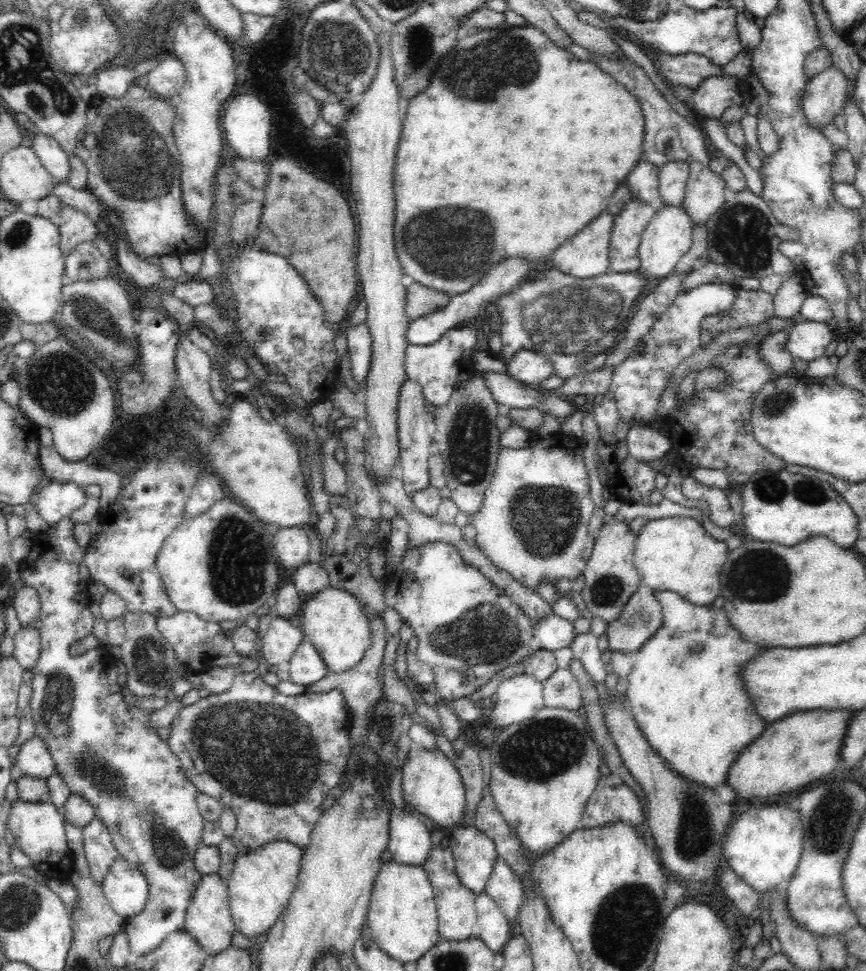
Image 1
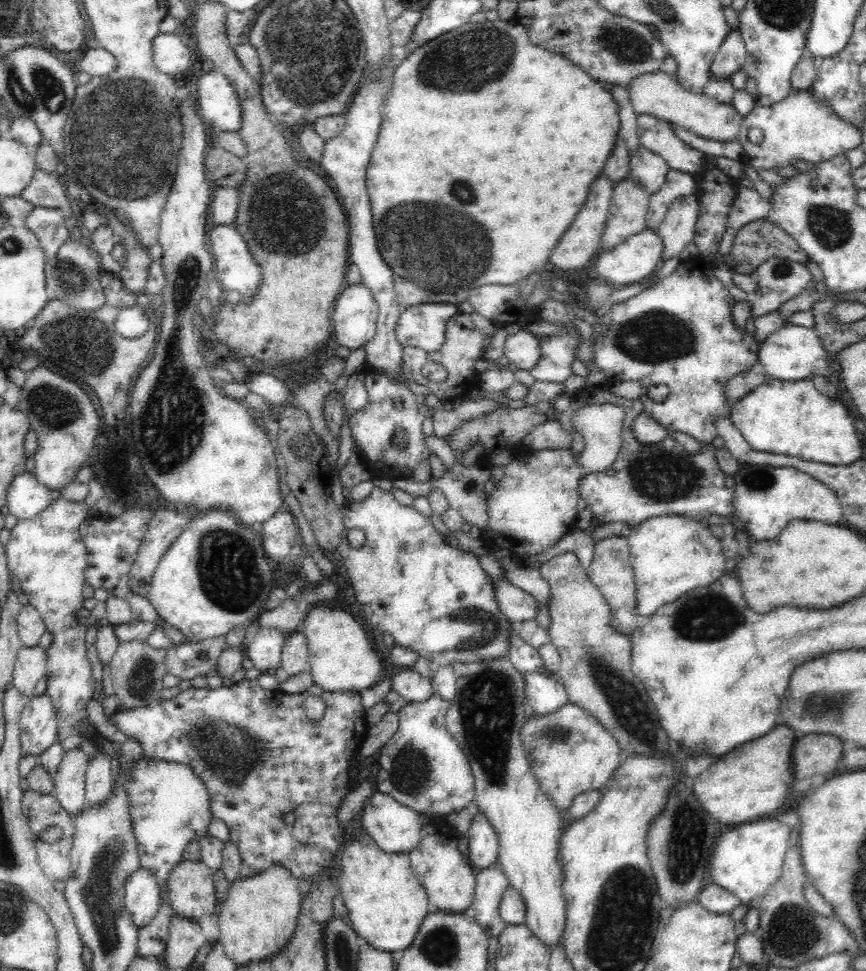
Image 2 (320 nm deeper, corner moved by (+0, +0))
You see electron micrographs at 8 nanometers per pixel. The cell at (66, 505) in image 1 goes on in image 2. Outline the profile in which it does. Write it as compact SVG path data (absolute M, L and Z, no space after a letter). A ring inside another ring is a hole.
M24 471L8 484L5 506L16 518L30 519L60 496L61 492L43 488L32 472Z

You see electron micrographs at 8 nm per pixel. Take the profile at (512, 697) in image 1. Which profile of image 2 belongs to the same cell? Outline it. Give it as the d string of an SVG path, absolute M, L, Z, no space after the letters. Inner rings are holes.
M525 673L527 700L537 715L545 715L558 710L569 702L565 684L552 674Z

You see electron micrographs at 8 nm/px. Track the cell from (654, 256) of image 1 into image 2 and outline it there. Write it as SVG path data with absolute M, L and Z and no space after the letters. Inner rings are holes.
M644 229L628 238L624 238L620 244L616 244L612 250L601 249L595 256L594 270L600 278L616 286L626 286L635 282L645 281L660 262L662 241L654 230Z

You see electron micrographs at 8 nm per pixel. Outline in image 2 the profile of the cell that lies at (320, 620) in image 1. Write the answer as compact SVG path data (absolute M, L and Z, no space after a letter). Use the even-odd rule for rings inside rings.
M326 606L314 607L303 620L299 630L307 639L308 670L313 684L320 685L328 692L362 692L378 683L382 660L366 637L364 628L350 612Z

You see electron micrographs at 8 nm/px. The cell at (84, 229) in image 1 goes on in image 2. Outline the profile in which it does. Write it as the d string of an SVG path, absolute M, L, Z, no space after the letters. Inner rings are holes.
M36 168L27 188L24 188L20 196L33 205L55 208L65 217L72 214L66 190L67 186L58 181L58 173Z

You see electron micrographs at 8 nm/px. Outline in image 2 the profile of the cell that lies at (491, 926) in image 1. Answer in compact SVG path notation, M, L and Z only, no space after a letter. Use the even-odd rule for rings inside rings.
M496 862L480 869L475 879L475 894L471 905L475 910L474 918L482 925L488 938L500 936L508 925L499 913L504 892L510 888L508 877L500 869L500 862Z

